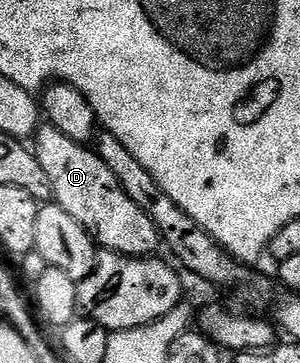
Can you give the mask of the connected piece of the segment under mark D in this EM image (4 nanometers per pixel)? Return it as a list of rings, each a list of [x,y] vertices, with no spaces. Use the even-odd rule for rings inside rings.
[[[48,123],[35,133],[33,151],[37,162],[41,162],[41,170],[45,170],[49,178],[54,203],[77,218],[100,249],[144,258],[158,253],[155,251],[161,248],[161,241],[157,226],[153,226],[153,218],[149,218],[149,214],[145,214],[145,210],[141,210],[141,206],[121,190],[121,182],[117,182],[109,166],[101,162],[98,151],[73,142],[73,138],[65,138],[61,130]]]

